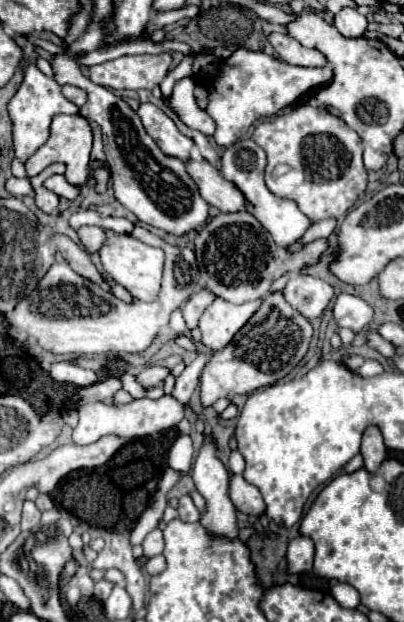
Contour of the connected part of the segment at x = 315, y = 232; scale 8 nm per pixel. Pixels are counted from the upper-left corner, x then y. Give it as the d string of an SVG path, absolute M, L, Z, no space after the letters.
M329 218L324 222L314 222L311 227L305 232L305 235L299 241L296 241L293 245L287 248L290 253L299 251L303 248L303 245L314 241L318 238L327 238L335 232L336 219Z

